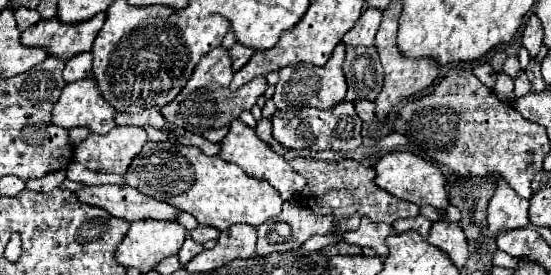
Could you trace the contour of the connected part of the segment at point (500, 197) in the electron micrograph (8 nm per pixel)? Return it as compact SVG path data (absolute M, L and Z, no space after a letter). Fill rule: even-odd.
M500 176L496 184L496 192L488 204L488 228L494 236L500 230L508 228L524 228L530 224L528 220L528 200L520 198L510 184Z

